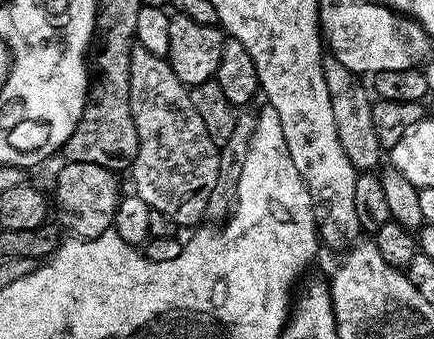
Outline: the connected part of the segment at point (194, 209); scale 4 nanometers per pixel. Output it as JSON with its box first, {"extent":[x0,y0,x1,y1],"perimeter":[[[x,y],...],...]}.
{"extent":[129,47,220,227],"perimeter":[[[138,47],[132,48],[129,63],[129,107],[133,111],[133,123],[137,127],[139,140],[135,161],[129,167],[129,174],[135,180],[134,196],[145,199],[150,209],[163,212],[179,227],[198,226],[207,216],[206,204],[217,184],[220,146],[209,139],[209,131],[205,131],[205,123],[201,123],[201,115],[197,115],[197,107],[193,107],[191,102],[188,86],[177,79],[173,67],[166,59]]]}

